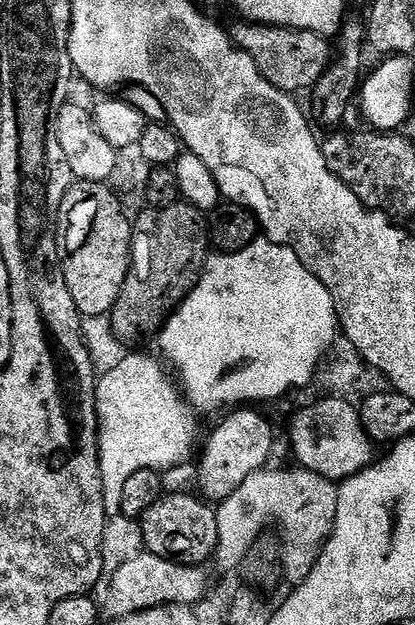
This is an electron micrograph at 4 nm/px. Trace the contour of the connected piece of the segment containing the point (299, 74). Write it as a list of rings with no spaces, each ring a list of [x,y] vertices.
[[[239,23],[233,29],[233,40],[238,48],[252,57],[265,79],[273,83],[283,93],[299,95],[299,92],[315,88],[333,64],[333,45],[326,36],[305,31],[304,29],[286,29],[280,25],[257,25]]]

